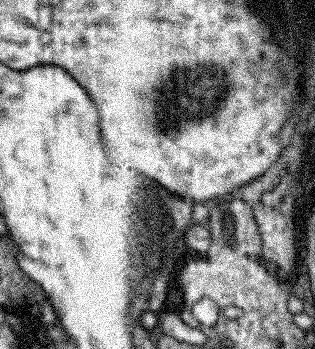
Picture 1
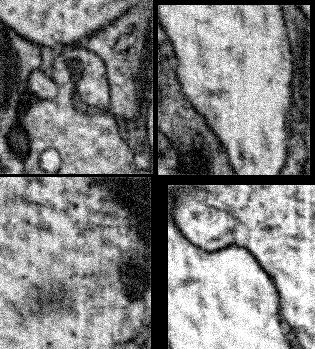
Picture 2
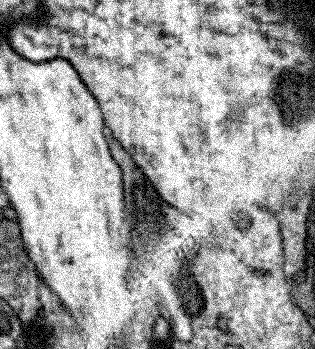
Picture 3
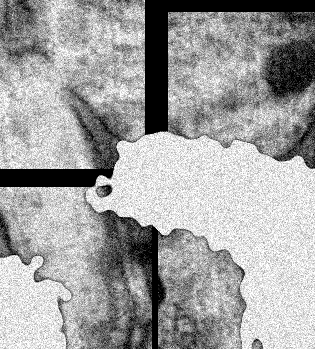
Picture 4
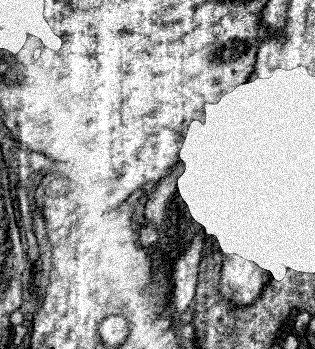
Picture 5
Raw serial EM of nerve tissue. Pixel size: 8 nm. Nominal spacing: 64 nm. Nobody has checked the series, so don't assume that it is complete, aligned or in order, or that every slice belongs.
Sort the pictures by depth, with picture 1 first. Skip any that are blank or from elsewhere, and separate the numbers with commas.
1, 2, 3, 4, 5

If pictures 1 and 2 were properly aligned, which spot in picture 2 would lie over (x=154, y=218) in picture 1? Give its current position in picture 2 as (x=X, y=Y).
(x=5, y=67)

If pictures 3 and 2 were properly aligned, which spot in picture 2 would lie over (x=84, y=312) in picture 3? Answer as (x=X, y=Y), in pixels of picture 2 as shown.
(x=239, y=140)

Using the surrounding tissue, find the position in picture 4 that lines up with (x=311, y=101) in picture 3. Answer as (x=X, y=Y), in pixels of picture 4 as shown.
(x=303, y=77)

